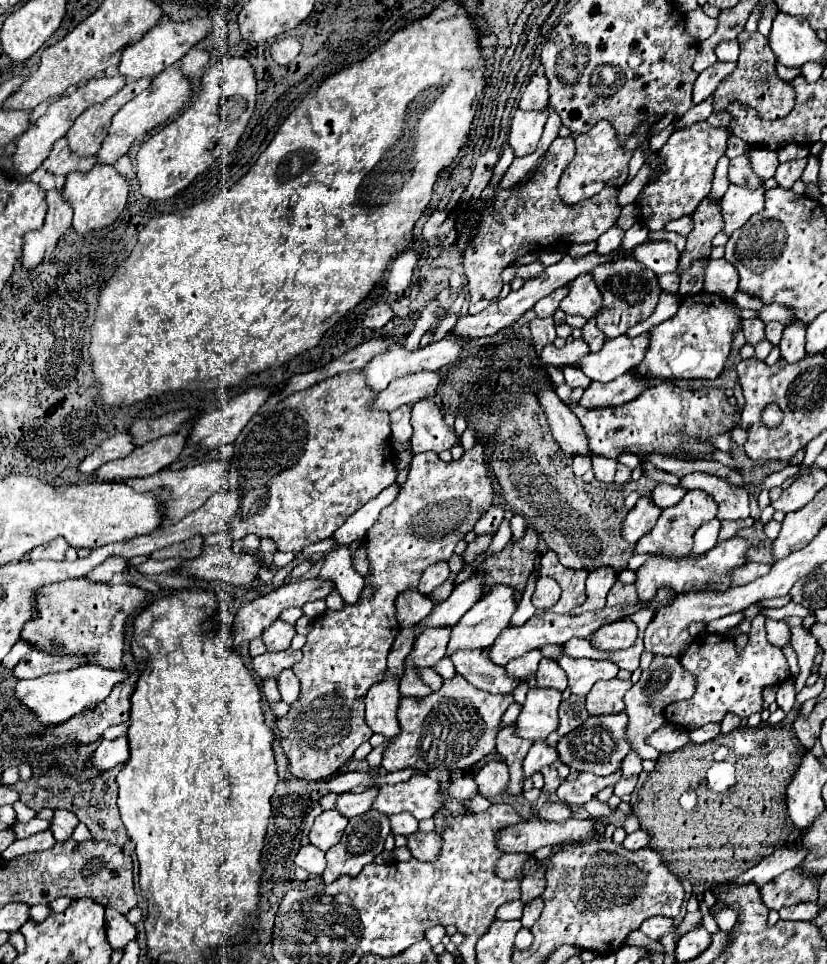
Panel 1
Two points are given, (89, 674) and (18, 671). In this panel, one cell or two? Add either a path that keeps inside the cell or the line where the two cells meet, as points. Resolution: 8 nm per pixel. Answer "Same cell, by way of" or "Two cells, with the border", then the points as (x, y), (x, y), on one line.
Two cells, with the border (19, 679), (35, 679), (45, 674), (66, 672), (67, 670), (72, 670), (73, 668), (78, 668), (79, 666), (85, 665), (88, 661)

